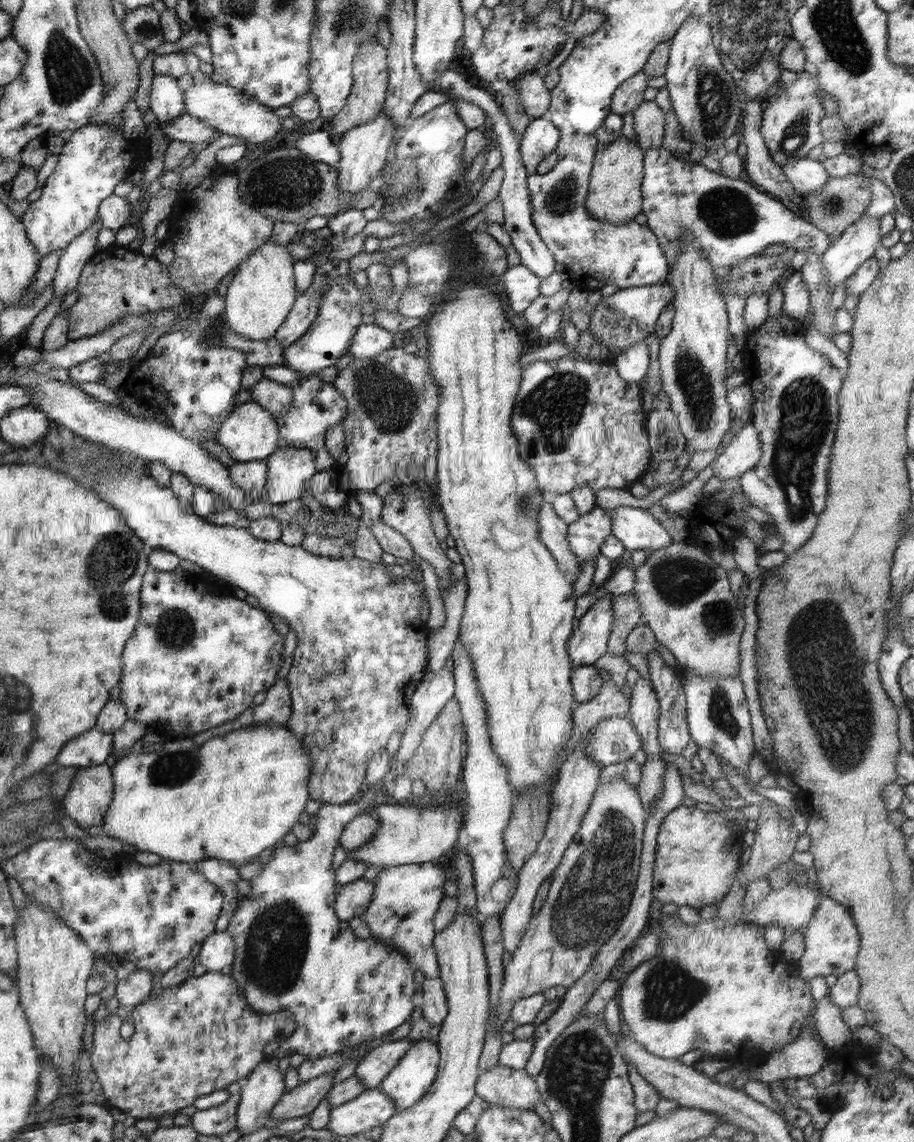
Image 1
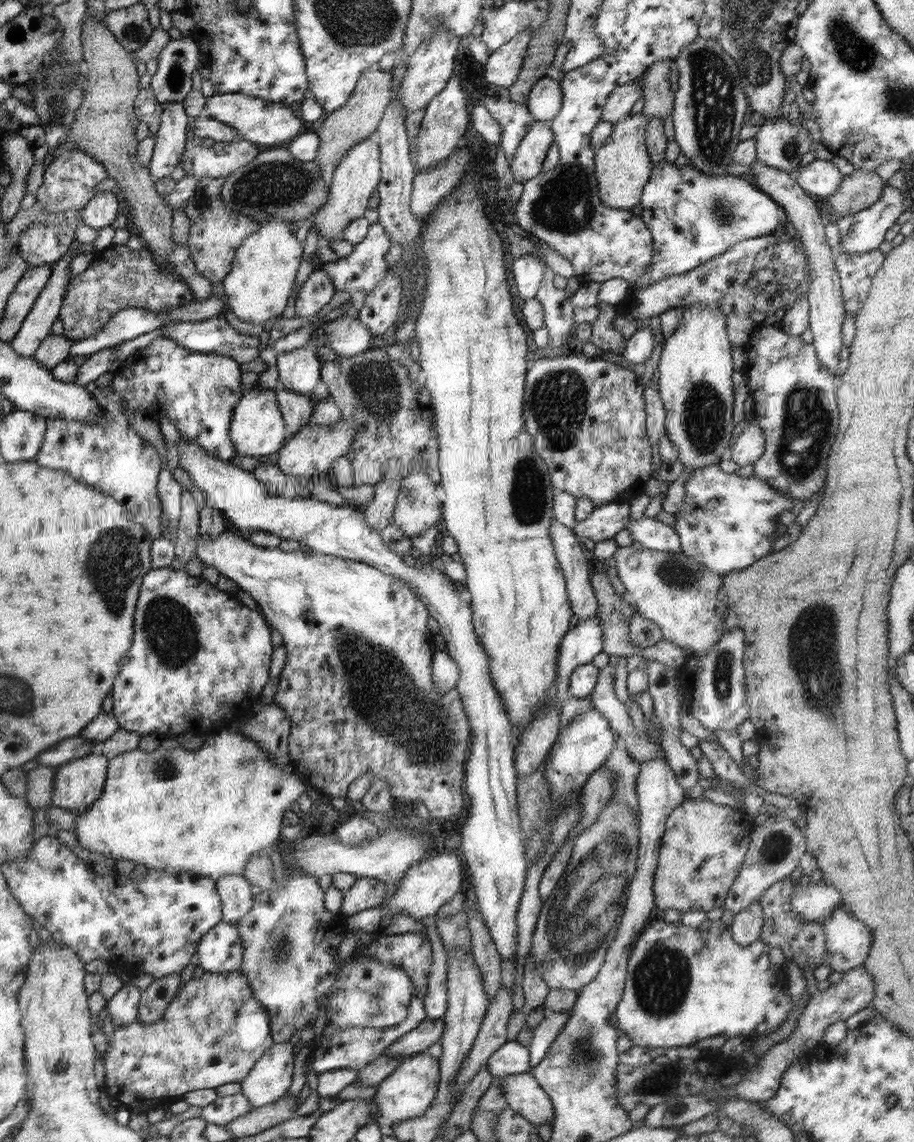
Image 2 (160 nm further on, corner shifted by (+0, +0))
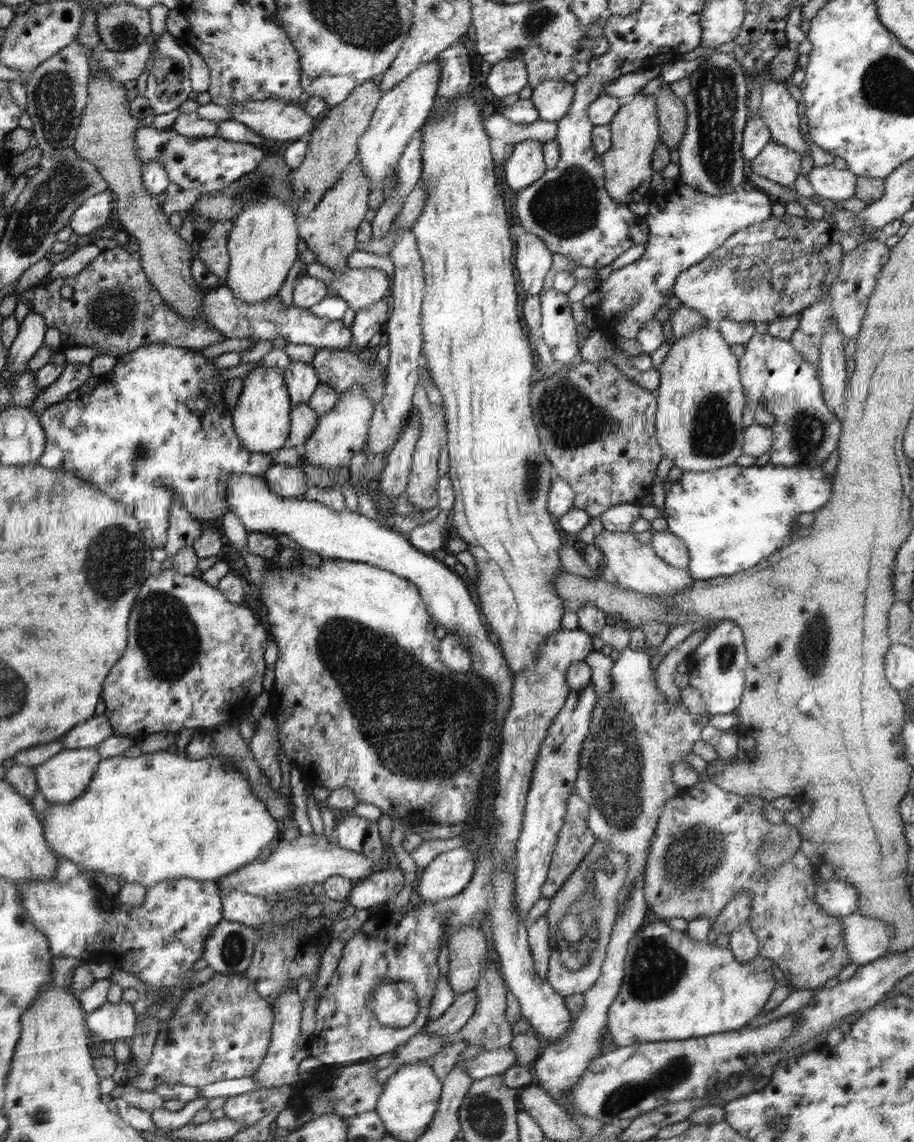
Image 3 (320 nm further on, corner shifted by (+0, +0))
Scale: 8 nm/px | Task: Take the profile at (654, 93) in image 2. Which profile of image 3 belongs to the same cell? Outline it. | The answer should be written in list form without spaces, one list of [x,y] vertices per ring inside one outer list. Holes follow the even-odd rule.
[[[662,81],[662,88],[660,94],[656,97],[657,111],[658,111],[658,124],[659,135],[661,142],[664,143],[670,151],[679,147],[680,141],[684,136],[687,127],[687,108],[684,101],[677,97],[672,89],[670,89],[670,83]]]

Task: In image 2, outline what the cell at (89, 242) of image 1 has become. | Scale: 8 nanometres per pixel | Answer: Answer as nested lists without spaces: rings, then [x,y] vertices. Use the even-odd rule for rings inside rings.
[[[75,240],[69,249],[68,255],[62,257],[60,261],[53,263],[51,266],[51,277],[48,279],[46,286],[42,289],[42,292],[38,295],[38,298],[34,301],[32,308],[28,311],[20,330],[11,340],[13,349],[24,358],[33,358],[36,349],[41,344],[44,344],[44,340],[47,336],[51,335],[52,324],[59,319],[59,310],[63,306],[67,284],[69,278],[72,277],[69,274],[69,262],[75,257],[74,254],[76,254],[76,249],[79,244],[80,242]]]

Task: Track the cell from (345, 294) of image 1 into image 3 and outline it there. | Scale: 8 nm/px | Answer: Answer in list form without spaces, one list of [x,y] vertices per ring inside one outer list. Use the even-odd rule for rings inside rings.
[[[293,361],[286,373],[284,373],[286,386],[292,400],[292,406],[307,404],[321,380],[318,379],[318,372],[314,371],[314,367],[310,363]]]

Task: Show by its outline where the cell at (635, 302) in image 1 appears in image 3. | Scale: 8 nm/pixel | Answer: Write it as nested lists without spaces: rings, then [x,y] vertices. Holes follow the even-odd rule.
[[[788,213],[779,217],[772,215],[764,222],[754,223],[731,234],[702,262],[681,272],[675,280],[673,296],[679,298],[684,306],[697,310],[708,321],[719,322],[727,318],[736,322],[771,323],[793,316],[825,295],[841,273],[844,252],[837,231],[835,226],[823,219],[796,217]]]

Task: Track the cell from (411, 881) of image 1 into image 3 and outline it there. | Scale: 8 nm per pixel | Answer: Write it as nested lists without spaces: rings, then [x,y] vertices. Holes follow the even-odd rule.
[[[466,847],[444,852],[436,856],[416,882],[422,902],[440,902],[465,891],[474,877],[476,860]]]

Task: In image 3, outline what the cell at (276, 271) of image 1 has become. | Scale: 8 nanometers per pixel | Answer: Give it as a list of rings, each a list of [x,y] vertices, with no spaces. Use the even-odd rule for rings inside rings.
[[[274,196],[257,198],[235,216],[229,232],[229,274],[222,284],[234,290],[238,298],[249,303],[265,301],[278,296],[280,284],[298,258],[298,236],[292,205],[284,204]]]

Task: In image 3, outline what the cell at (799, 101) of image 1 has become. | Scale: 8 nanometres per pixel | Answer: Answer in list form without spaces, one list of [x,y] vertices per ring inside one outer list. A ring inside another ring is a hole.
[[[771,140],[756,158],[747,162],[747,170],[780,186],[793,187],[801,174],[800,160],[801,156],[797,152]]]

